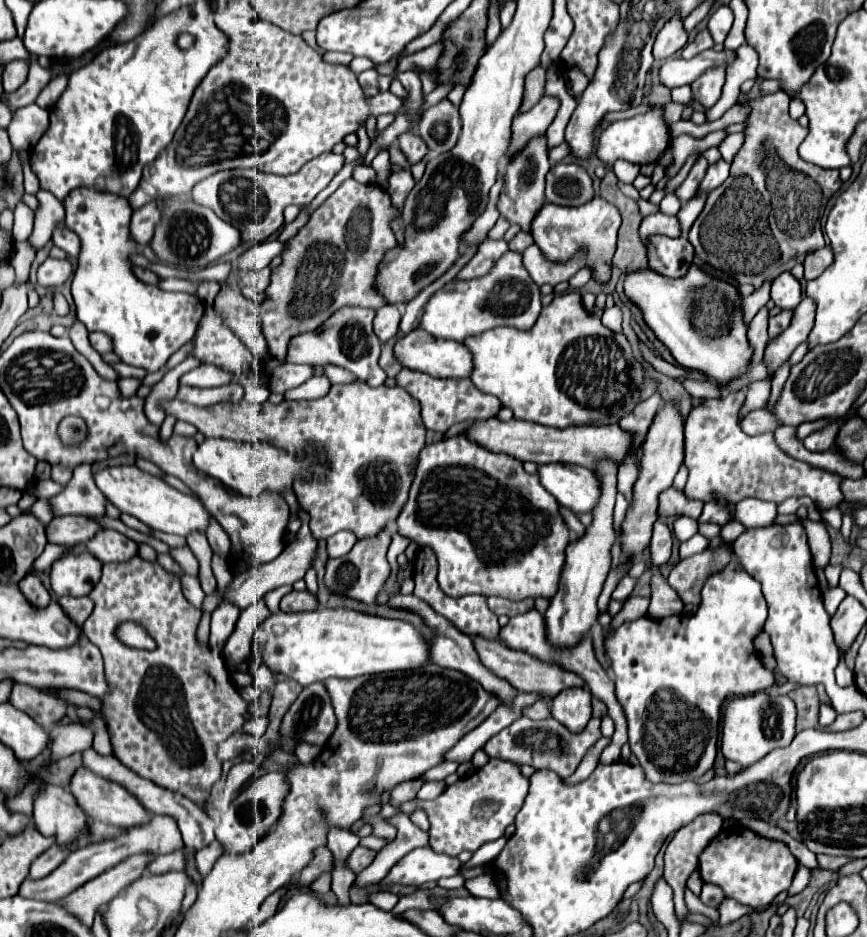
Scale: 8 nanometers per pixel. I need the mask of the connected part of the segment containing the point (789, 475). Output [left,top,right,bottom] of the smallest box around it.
[684,392,844,508]

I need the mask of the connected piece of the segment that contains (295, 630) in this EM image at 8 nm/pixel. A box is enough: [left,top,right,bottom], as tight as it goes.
[252,608,430,686]

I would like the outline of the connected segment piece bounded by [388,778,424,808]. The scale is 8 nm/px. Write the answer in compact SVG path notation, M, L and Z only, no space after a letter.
M416 778L416 780L410 780L410 782L404 782L402 786L398 784L392 792L390 792L390 806L394 806L394 808L400 808L400 804L404 804L404 802L408 802L408 800L414 800L416 798L416 794L418 794L418 790L422 788L422 784L424 784L424 780L420 780L420 778Z

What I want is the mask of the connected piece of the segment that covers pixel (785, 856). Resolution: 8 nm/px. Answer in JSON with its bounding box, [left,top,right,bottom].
[700,824,798,908]

